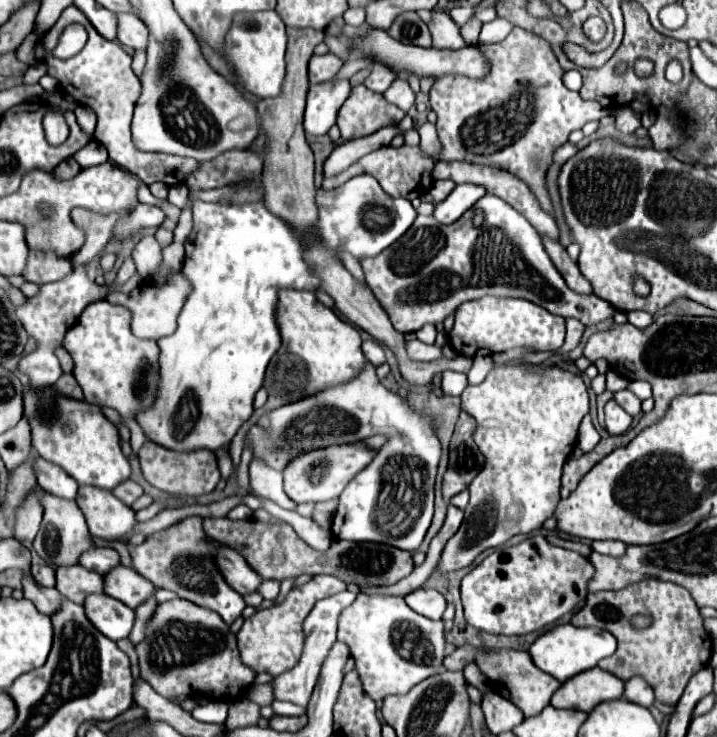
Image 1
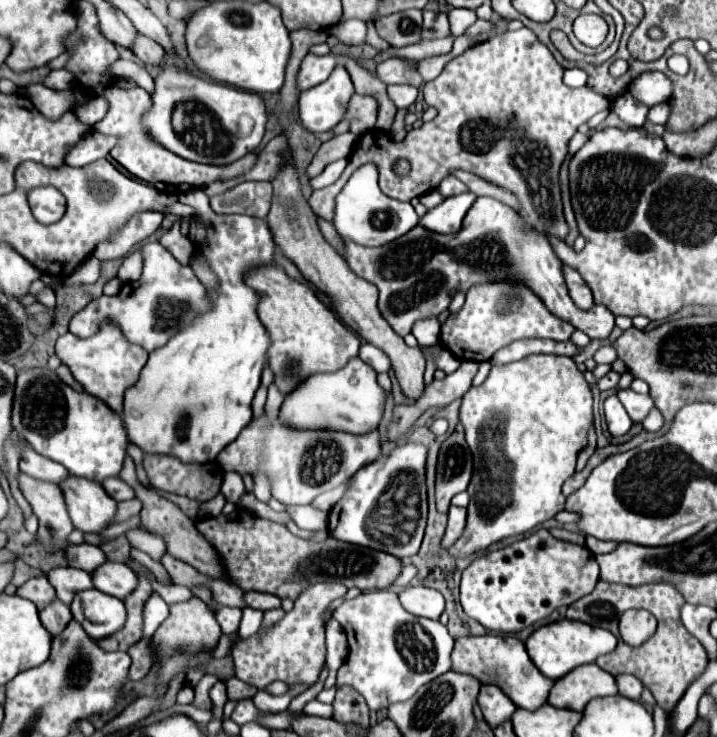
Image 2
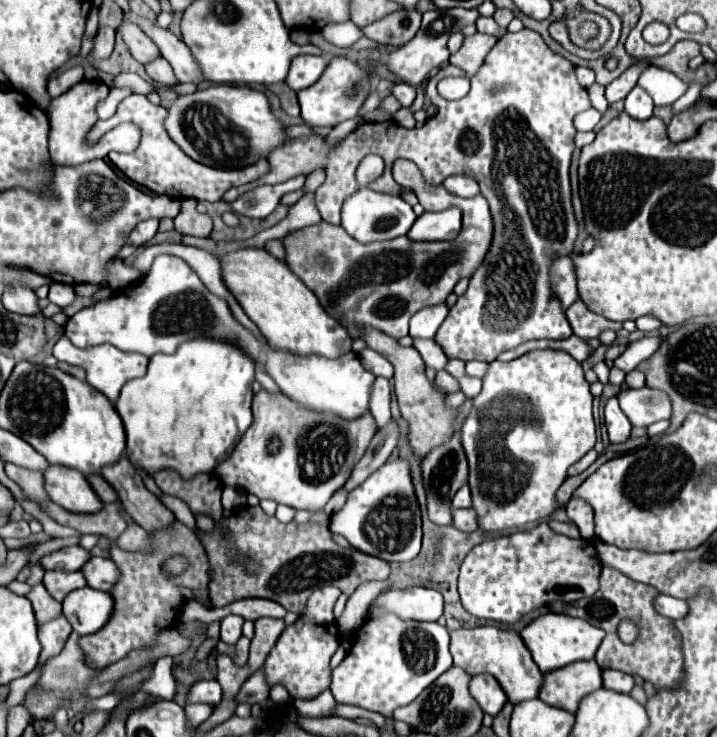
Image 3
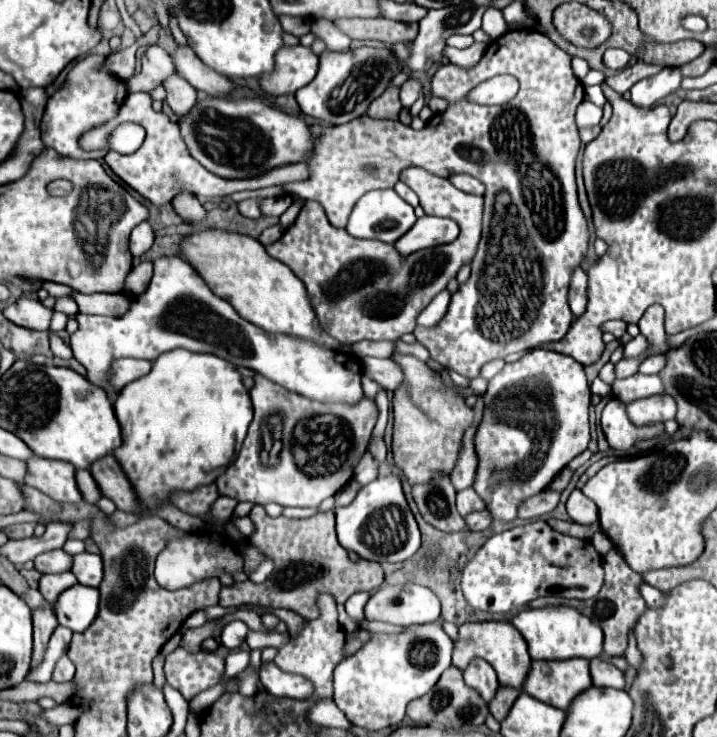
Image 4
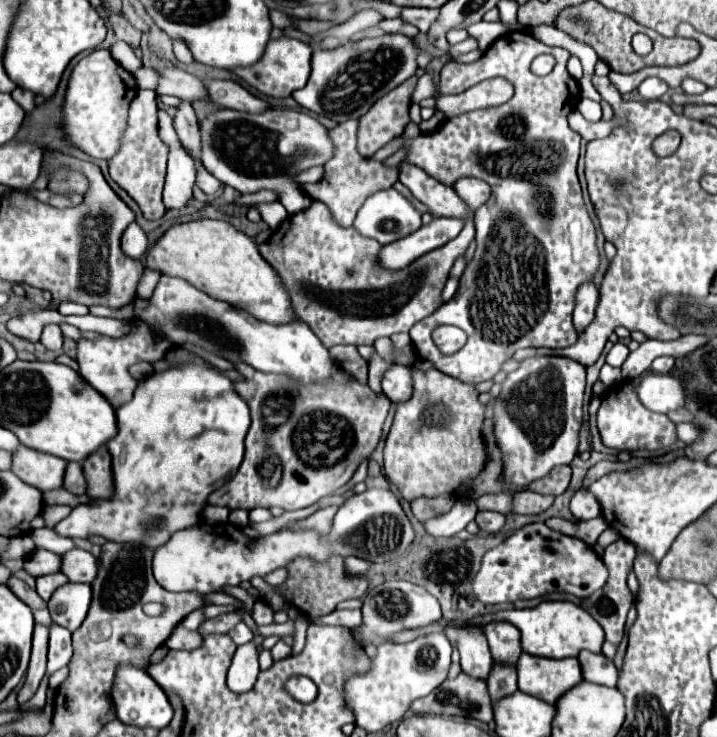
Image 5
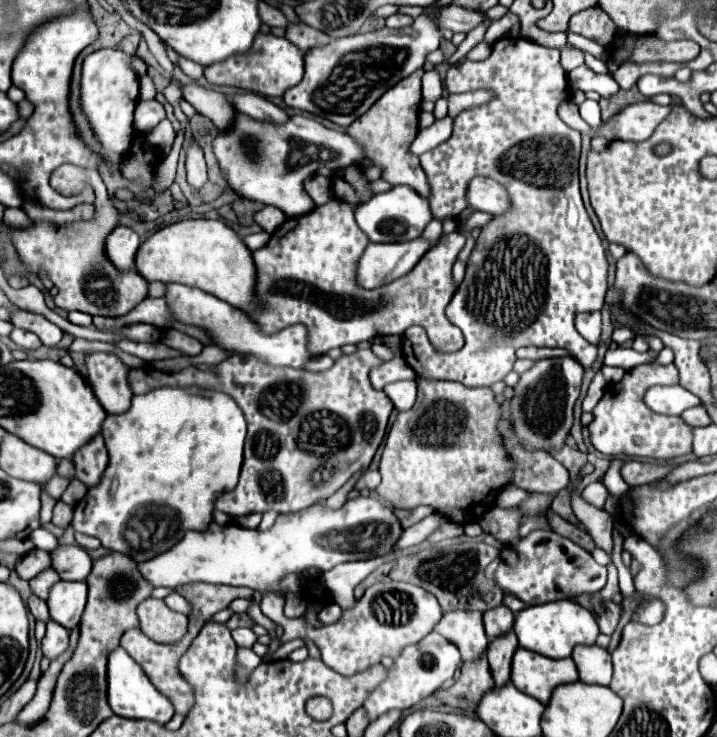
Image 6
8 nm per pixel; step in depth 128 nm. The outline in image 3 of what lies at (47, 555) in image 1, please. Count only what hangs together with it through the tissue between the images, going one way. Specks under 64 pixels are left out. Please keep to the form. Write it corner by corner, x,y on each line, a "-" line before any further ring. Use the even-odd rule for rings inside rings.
10,462
4,464
4,470
6,470
6,476
10,480
14,480
24,490
24,494
28,494
32,500
36,500
36,502
46,502
48,500
48,494
44,490
42,472
32,472
32,470
20,468
20,466
10,464

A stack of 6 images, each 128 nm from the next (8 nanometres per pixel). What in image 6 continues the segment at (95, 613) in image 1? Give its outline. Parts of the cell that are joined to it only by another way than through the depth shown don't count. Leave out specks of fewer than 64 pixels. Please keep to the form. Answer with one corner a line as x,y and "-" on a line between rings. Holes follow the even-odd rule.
56,582
46,600
50,608
50,618
64,628
74,628
86,606
86,582

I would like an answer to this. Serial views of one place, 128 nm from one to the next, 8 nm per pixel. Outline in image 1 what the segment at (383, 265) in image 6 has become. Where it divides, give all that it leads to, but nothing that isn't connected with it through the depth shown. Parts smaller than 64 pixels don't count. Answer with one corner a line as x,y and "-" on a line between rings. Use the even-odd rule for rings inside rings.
460,184
460,186
456,186
452,190
452,194
446,200
442,200
440,204
436,204
434,218
440,224
454,224
484,194
486,194
486,190
482,186
476,186
476,184

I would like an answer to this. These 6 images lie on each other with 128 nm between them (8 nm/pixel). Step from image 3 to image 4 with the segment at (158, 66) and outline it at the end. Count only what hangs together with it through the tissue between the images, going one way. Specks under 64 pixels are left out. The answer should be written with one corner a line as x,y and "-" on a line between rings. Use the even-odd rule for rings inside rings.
172,76
164,82
164,88
168,92
168,106
172,108
172,112
178,116
178,122
188,116
188,112
194,108
196,104
196,90
180,76

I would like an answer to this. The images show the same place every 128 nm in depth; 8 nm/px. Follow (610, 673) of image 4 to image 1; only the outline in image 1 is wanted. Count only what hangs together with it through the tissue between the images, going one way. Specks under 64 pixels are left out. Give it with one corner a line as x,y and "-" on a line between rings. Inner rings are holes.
634,676
630,680
624,682
624,698
634,702
634,704
640,704
644,708
652,706
654,702
654,694
652,694
652,688
648,686
648,682
644,682
642,678

